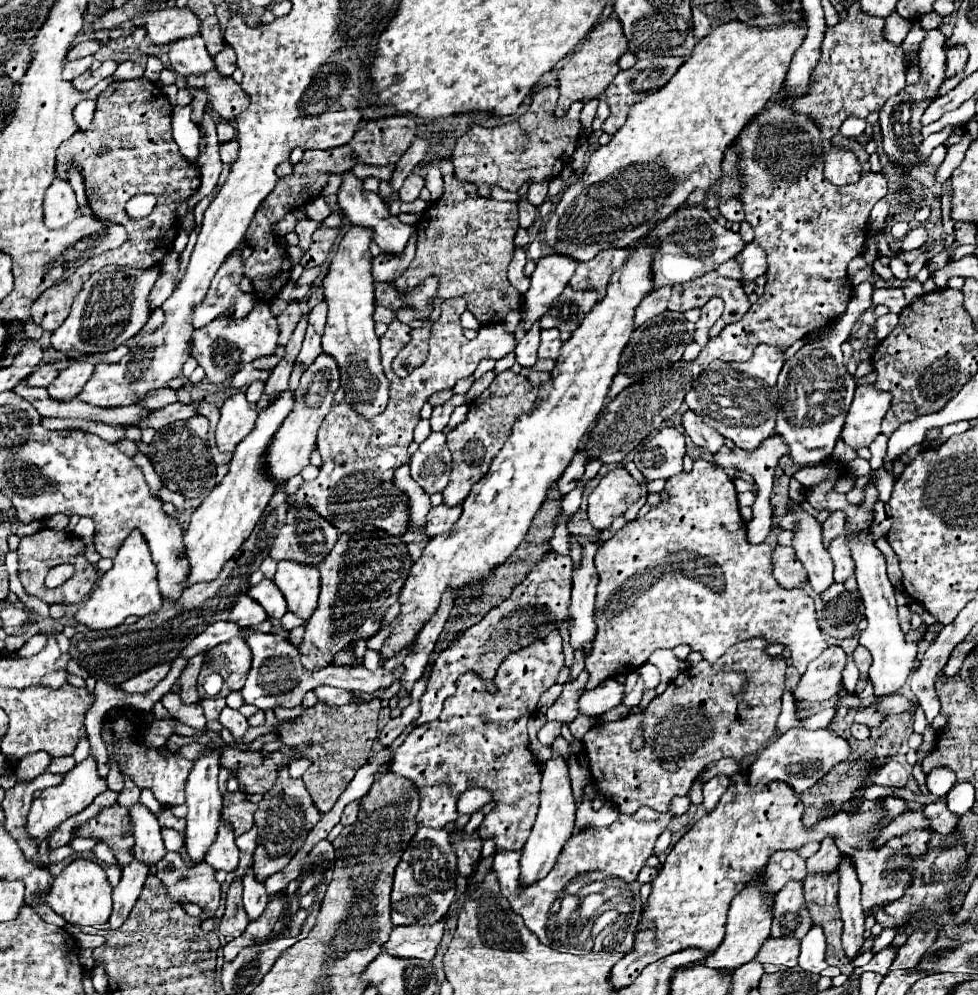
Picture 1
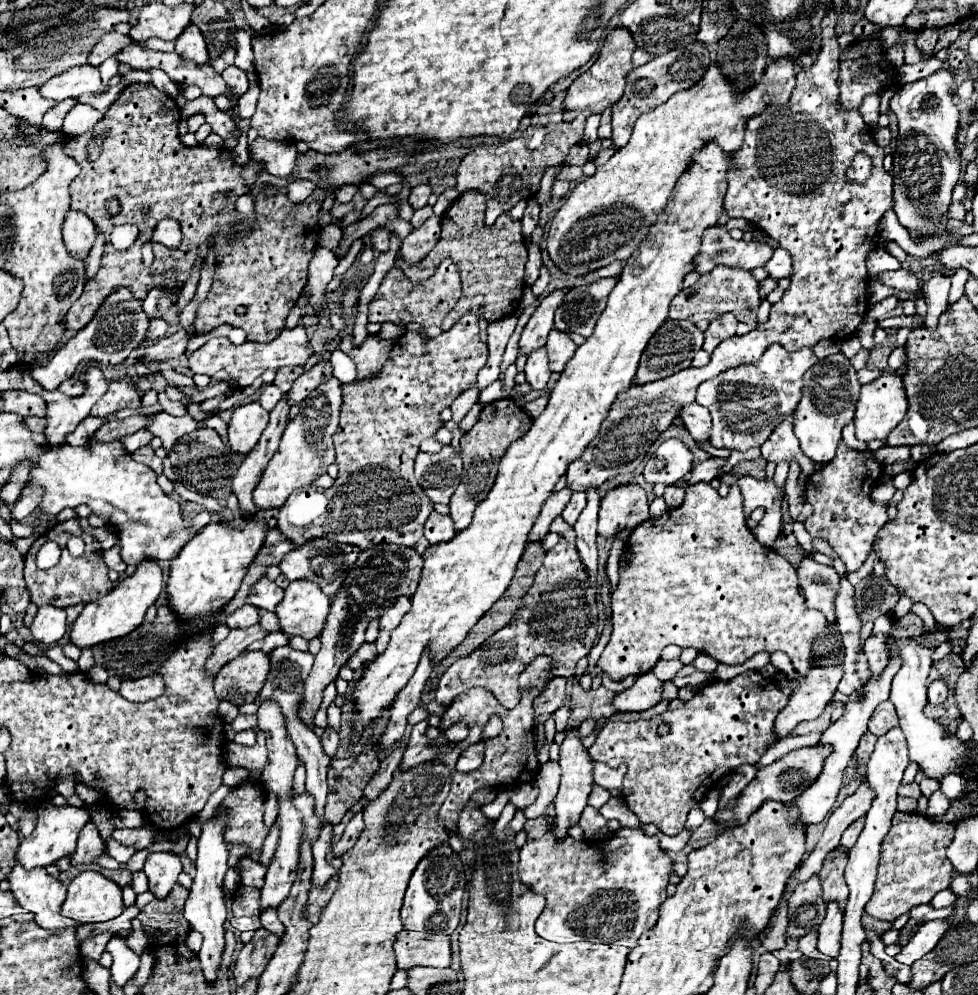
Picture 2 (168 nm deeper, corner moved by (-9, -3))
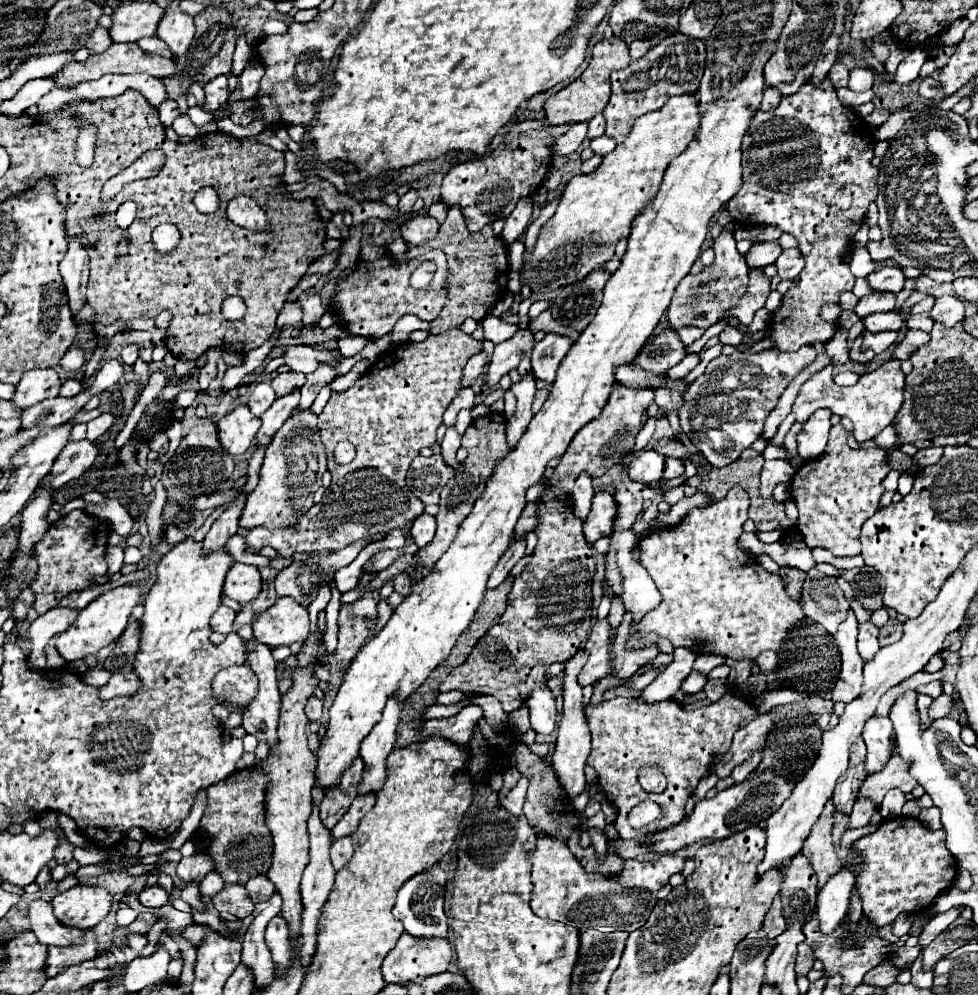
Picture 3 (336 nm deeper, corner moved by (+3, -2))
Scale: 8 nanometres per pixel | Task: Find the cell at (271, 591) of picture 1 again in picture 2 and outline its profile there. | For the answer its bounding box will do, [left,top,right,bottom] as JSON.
[248,576,284,612]

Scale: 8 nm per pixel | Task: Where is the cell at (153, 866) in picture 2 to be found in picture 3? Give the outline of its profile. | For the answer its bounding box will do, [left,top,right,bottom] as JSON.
[138,883,168,907]

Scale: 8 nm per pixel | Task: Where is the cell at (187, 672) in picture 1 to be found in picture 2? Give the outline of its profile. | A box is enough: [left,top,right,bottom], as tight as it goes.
[208,626,268,672]

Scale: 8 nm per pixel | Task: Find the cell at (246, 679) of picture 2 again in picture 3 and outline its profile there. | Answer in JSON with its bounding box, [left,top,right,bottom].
[212,663,256,707]

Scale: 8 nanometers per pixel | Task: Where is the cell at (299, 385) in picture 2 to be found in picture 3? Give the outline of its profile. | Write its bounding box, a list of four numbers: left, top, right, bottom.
[256,389,300,445]

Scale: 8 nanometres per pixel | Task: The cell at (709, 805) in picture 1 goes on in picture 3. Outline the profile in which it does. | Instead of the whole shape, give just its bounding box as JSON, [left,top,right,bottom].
[732,751,762,783]

